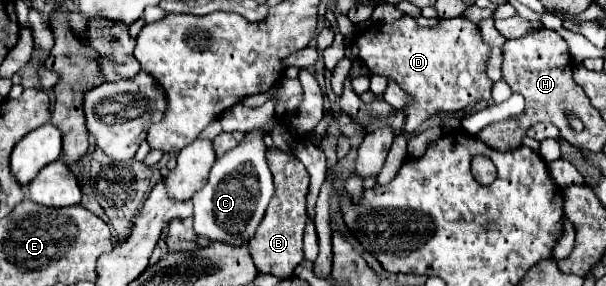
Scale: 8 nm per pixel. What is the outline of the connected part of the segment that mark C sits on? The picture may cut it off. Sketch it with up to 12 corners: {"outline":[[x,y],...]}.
{"outline":[[263,129],[191,199],[197,235],[249,243],[273,197]]}

